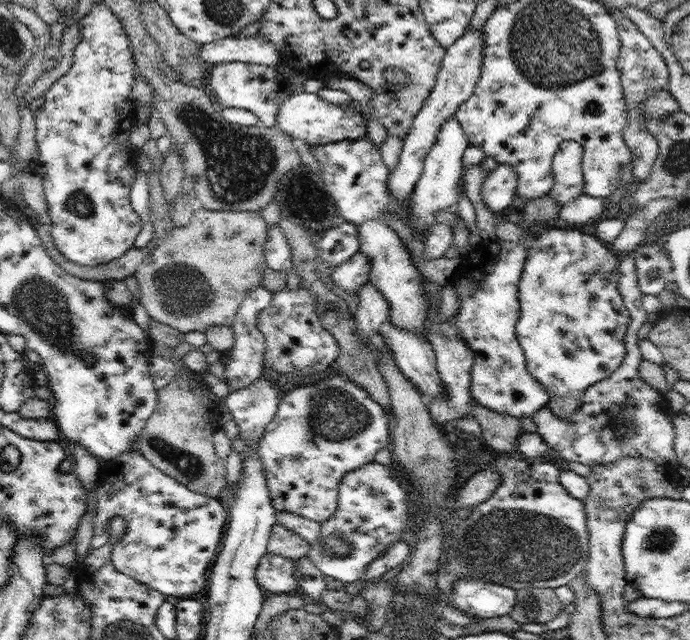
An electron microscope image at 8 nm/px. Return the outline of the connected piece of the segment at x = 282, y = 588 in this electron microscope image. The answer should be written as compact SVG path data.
M267 552L256 566L256 579L260 588L274 595L295 594L299 585L294 576L294 566L290 559Z

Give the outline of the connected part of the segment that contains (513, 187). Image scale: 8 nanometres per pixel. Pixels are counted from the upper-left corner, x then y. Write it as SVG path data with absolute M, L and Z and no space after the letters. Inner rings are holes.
M500 164L486 175L482 185L482 200L492 212L500 212L510 206L514 195L517 194L518 172Z

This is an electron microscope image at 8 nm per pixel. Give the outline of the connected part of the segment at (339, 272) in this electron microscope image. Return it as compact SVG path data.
M358 251L346 262L336 266L332 270L331 276L340 289L346 291L350 296L357 296L357 291L369 280L370 268L372 268L370 257L362 251Z

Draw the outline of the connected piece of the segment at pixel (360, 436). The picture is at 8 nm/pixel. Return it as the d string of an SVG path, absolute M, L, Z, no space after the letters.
M343 374L316 383L304 383L282 394L277 414L266 426L257 450L264 465L270 501L276 512L286 511L319 523L326 522L336 512L342 477L374 461L374 456L382 448L389 448L392 427L393 421L384 407L376 403L366 389Z

